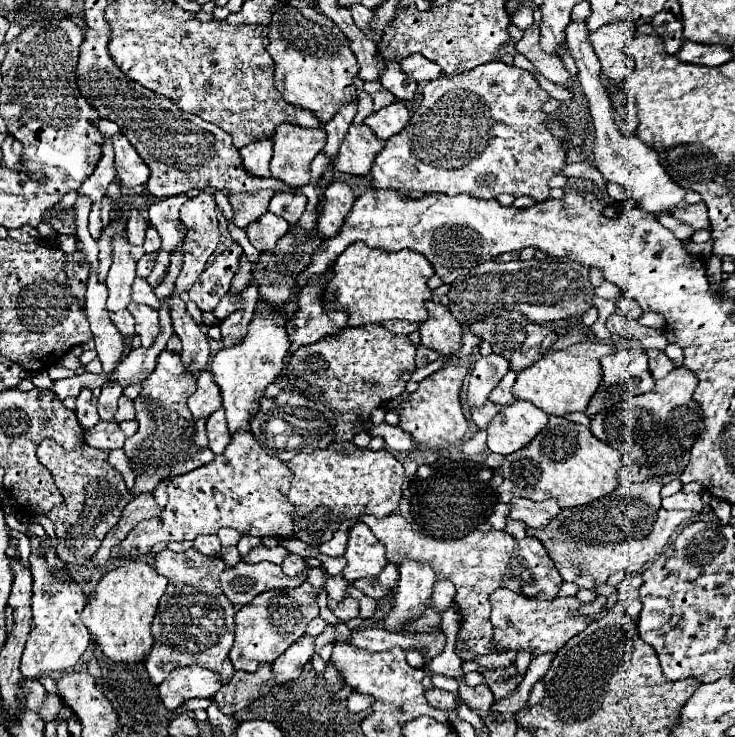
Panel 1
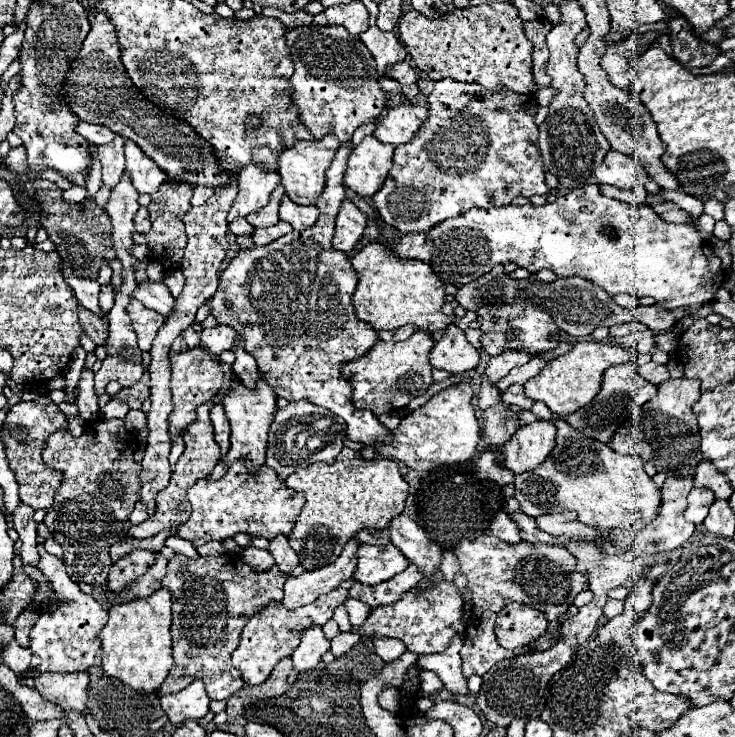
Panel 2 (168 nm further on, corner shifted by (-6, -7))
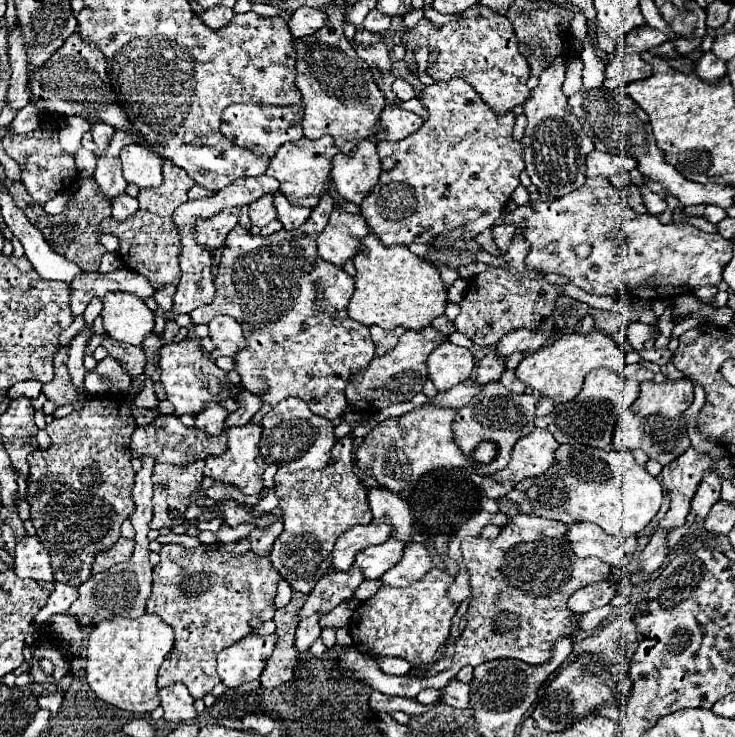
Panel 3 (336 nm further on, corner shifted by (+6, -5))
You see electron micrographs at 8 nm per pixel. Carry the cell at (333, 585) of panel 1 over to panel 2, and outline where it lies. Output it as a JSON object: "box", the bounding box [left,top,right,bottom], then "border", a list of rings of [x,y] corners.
{"box":[342,596,370,626],"border":[[[348,596],[342,604],[344,604],[346,610],[348,610],[348,616],[350,616],[350,624],[352,624],[352,626],[362,624],[362,622],[366,620],[368,612],[370,612],[370,608],[368,608],[364,602],[360,602],[360,600],[352,598],[352,596]]]}

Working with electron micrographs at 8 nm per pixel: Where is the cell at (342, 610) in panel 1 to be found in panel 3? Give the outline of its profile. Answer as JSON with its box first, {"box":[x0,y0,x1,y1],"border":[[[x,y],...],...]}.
{"box":[348,568,458,666],"border":[[[432,568],[422,580],[406,588],[380,588],[370,600],[360,604],[348,624],[354,646],[372,658],[404,658],[410,666],[432,662],[436,648],[448,638],[452,618],[458,608],[458,604],[448,596],[452,582],[454,576],[440,568]]]}

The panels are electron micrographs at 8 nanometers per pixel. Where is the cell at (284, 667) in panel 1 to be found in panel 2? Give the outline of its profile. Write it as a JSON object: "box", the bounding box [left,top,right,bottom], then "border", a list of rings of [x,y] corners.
{"box":[292,626,330,672],"border":[[[320,626],[308,628],[300,640],[300,646],[292,654],[292,664],[296,672],[306,672],[316,668],[324,652],[328,652],[328,648],[330,648],[330,640],[324,636],[322,628]]]}

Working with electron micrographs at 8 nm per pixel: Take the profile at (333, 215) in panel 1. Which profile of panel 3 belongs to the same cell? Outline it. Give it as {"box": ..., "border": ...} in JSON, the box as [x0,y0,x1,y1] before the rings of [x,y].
{"box":[318,208,370,268],"border":[[[336,208],[330,214],[324,232],[318,236],[318,254],[326,262],[342,268],[360,252],[362,238],[368,234],[370,230],[362,214],[348,214],[342,208]]]}

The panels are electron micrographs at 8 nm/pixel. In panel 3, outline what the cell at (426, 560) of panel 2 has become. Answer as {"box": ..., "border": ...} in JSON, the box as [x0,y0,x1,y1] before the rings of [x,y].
{"box":[366,488,412,542],"border":[[[368,488],[366,496],[370,502],[370,510],[374,514],[374,520],[390,518],[394,522],[392,536],[412,542],[412,516],[410,516],[408,502],[382,488]]]}

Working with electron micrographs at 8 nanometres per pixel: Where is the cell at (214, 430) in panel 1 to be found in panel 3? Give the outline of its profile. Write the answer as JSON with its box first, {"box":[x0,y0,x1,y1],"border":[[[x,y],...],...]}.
{"box":[196,402,228,436],"border":[[[210,402],[208,408],[196,416],[196,426],[206,430],[212,436],[220,436],[224,430],[226,416],[228,416],[228,410],[224,406],[220,406],[218,402]]]}

